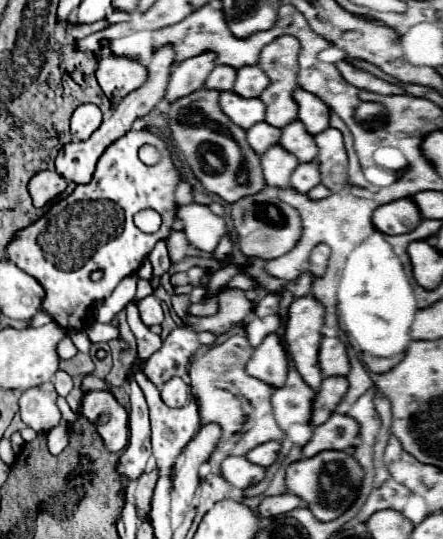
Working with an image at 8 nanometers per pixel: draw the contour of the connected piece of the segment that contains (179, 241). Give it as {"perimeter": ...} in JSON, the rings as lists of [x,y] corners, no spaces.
{"perimeter":[[[171,231],[171,235],[165,239],[165,243],[167,243],[169,257],[171,257],[173,263],[177,263],[177,261],[181,261],[185,257],[187,247],[189,247],[185,231]]]}

